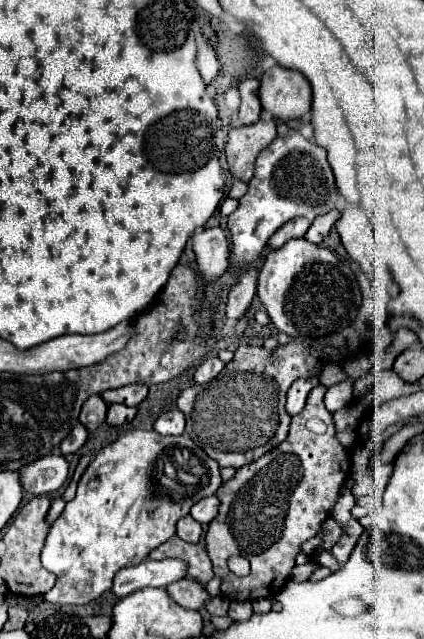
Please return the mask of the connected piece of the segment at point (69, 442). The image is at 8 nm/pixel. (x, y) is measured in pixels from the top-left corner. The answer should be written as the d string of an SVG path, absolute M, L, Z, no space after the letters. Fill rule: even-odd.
M77 423L77 425L73 427L73 431L63 439L63 443L61 443L61 453L63 453L63 455L73 455L75 451L79 451L79 449L85 445L87 435L89 435L89 431L87 431L81 423Z

